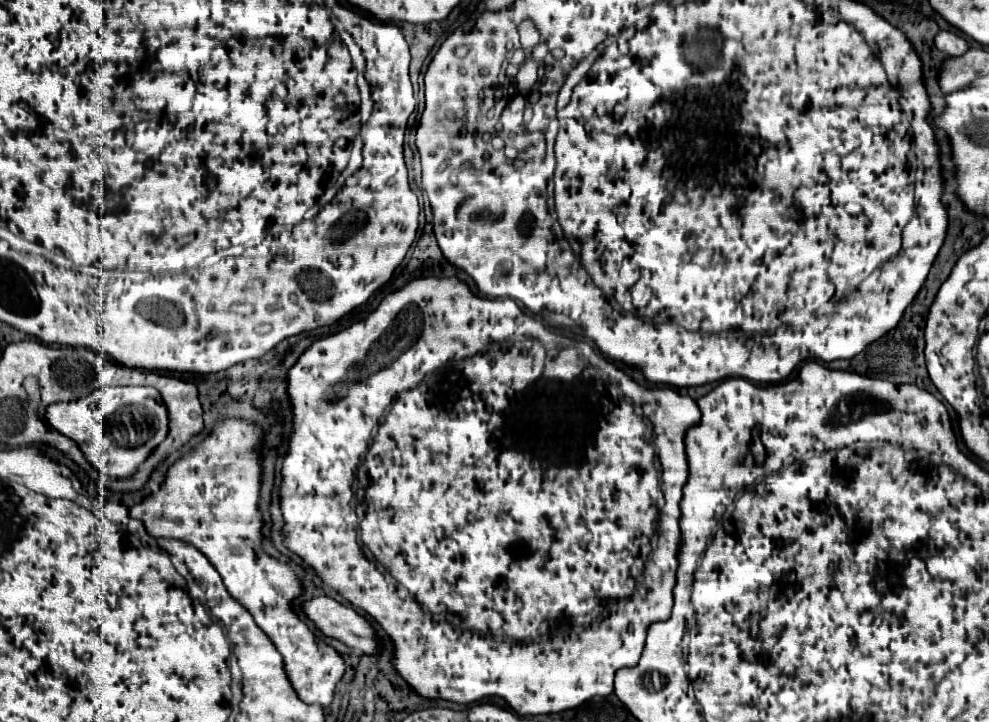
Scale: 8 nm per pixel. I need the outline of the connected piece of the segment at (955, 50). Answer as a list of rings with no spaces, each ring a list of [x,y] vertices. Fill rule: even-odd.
[[[944,30],[934,38],[934,42],[936,42],[936,48],[946,56],[962,56],[970,48],[964,38],[958,38],[956,34],[944,32]]]

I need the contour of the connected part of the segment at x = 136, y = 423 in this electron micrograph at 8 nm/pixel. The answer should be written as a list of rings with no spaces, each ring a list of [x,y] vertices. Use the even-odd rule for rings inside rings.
[[[138,386],[100,388],[82,400],[52,404],[46,408],[46,420],[60,434],[70,436],[106,478],[132,476],[168,432],[166,406],[158,390]]]

